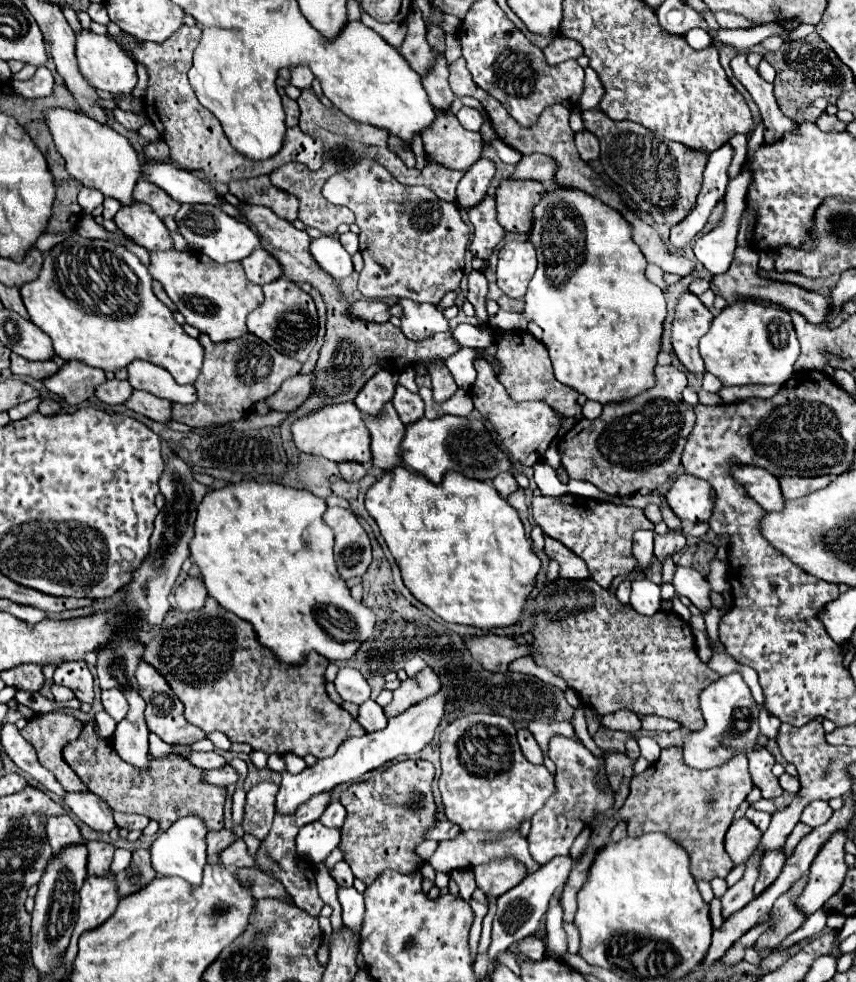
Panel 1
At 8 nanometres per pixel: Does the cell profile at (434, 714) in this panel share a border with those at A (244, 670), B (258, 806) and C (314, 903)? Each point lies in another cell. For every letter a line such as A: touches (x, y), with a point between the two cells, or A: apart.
A: touches (342, 743)
B: touches (275, 797)
C: touches (303, 803)

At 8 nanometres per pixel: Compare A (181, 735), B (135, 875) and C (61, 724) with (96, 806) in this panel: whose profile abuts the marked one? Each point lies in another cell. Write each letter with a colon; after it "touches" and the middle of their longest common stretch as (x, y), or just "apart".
A: apart
B: apart
C: touches (78, 791)

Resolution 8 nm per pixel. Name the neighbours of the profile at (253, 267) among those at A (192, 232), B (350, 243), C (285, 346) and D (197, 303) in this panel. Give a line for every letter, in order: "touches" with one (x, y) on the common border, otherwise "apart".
A: touches (250, 254)
B: apart
C: touches (273, 281)
D: touches (247, 277)

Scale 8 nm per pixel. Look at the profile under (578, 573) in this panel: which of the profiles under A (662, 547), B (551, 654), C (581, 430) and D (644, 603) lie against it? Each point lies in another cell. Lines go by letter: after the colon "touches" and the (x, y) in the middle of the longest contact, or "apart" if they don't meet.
A: apart
B: touches (575, 579)
C: apart
D: apart

